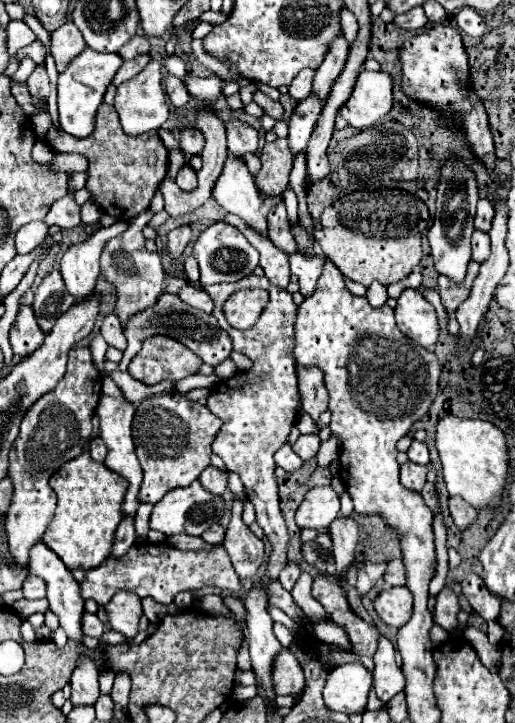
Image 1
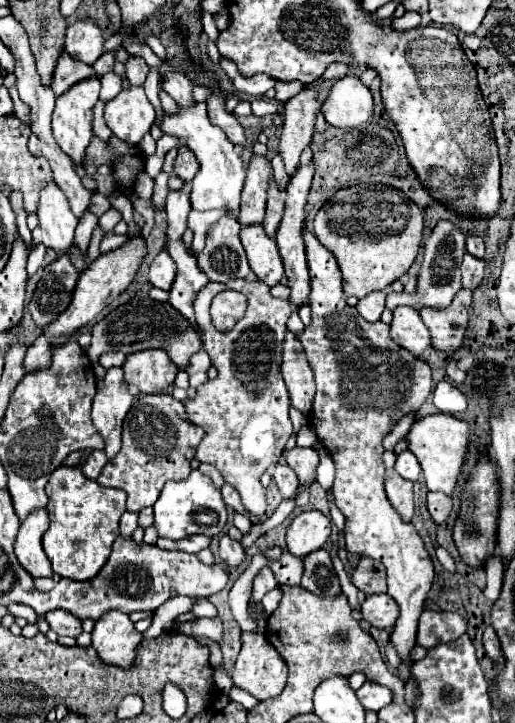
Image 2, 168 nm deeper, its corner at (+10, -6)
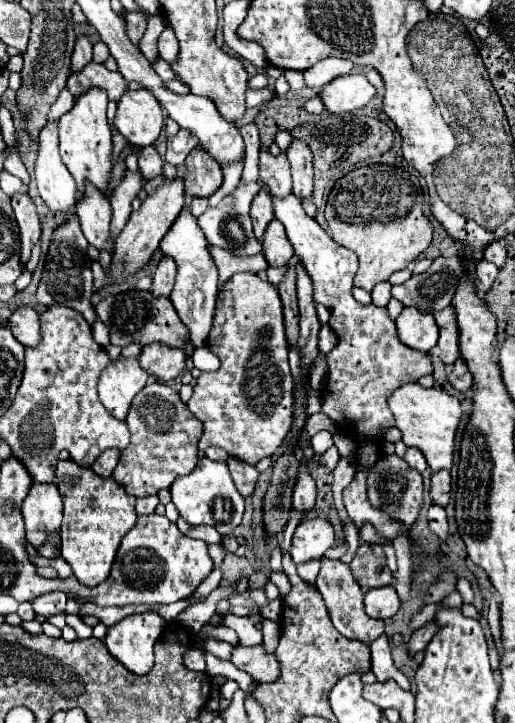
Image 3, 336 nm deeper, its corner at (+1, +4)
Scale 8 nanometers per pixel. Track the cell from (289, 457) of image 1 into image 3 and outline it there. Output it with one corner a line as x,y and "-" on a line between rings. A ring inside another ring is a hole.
301,468
293,488
293,506
297,510
311,510
315,504
315,494
315,480
305,468

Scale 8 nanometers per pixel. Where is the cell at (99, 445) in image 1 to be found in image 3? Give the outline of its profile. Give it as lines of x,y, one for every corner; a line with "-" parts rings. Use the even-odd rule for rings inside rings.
109,448
107,452
99,454
99,458
93,462
91,468
95,470
95,474
107,478
107,476
113,474
113,470
117,466
117,460
119,460
119,450
117,448

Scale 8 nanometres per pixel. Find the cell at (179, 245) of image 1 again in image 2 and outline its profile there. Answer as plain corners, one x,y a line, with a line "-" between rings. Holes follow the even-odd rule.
162,250
162,252
154,258
154,262
150,264
148,282
150,282
154,288
170,290
170,286
172,286
172,282
174,282
174,276
176,276
174,262
172,262
172,258
168,256
168,252

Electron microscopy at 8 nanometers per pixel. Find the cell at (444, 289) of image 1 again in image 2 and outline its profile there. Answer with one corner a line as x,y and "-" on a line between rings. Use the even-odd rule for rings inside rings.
460,290
452,304
444,310
420,310
422,322
432,334
432,346
440,352
456,352
464,342
468,326
468,310
472,306
472,292

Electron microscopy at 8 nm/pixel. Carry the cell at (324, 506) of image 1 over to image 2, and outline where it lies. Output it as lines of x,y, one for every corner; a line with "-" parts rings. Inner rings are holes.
308,510
308,512
300,512
286,534
286,546
288,552
292,556
304,558
308,554
312,554
314,550
324,548
328,536
330,536
332,524
330,520
316,510

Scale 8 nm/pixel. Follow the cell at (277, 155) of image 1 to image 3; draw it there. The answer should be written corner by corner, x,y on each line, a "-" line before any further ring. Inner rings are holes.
261,186
261,190
257,192
257,196
251,202
251,220
253,220
253,230
257,240
261,242
261,236
267,228
267,224
273,220
273,196
269,194
269,190
265,190

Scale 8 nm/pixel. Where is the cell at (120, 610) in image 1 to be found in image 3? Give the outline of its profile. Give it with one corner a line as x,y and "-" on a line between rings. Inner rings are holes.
131,614
107,628
105,646
133,674
153,668
153,644
163,634
165,620
159,614

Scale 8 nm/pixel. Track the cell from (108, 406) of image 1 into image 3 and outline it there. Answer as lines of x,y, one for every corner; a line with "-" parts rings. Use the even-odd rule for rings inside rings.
119,356
103,370
99,378
99,398
103,406
117,420
125,420
133,398
145,386
147,378
149,376
143,372
137,358

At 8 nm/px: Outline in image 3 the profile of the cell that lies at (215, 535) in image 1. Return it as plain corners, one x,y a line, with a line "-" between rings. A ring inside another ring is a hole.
179,518
179,520
177,520
177,528
179,528
185,536
189,536
189,538
199,538
199,540
203,540
203,542
207,542
207,544
219,544
219,542
221,542
221,534
219,534
215,528
211,528
211,526
191,526
191,524
183,522
183,518

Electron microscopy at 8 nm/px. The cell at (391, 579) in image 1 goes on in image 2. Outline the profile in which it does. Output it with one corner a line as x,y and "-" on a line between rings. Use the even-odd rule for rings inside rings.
362,556
352,568
352,584
366,596
386,592
386,570
376,560

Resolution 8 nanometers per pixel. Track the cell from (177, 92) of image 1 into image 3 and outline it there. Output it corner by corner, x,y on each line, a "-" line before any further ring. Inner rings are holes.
127,12
125,14
125,22
127,22
127,36
129,36
129,40
135,46
139,46
139,40
141,40
141,36
145,32
147,20
141,14
137,14
137,12

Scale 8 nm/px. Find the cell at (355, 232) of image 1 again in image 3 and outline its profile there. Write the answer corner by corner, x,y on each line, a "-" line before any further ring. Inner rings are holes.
373,164
353,170
337,180
327,206
325,220
331,238
359,256
355,286
371,292
377,282
389,280
397,270
407,268
433,238
433,226
423,214
423,190
419,178
403,168

